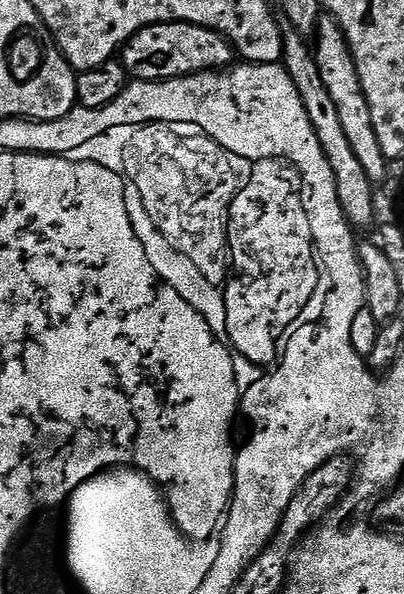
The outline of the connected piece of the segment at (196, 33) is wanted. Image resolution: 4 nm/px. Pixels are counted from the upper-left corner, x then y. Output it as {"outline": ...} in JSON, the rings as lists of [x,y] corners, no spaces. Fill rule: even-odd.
{"outline":[[[187,21],[149,25],[147,29],[141,29],[120,50],[122,66],[131,78],[139,81],[171,81],[173,77],[222,71],[235,60],[235,57],[234,46],[217,31],[203,25],[189,25]]]}

